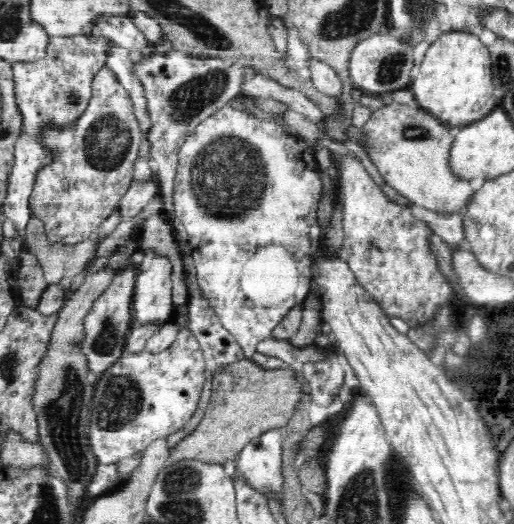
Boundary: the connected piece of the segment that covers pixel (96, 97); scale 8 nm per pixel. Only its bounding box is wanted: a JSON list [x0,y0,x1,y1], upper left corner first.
[30,66,141,245]

